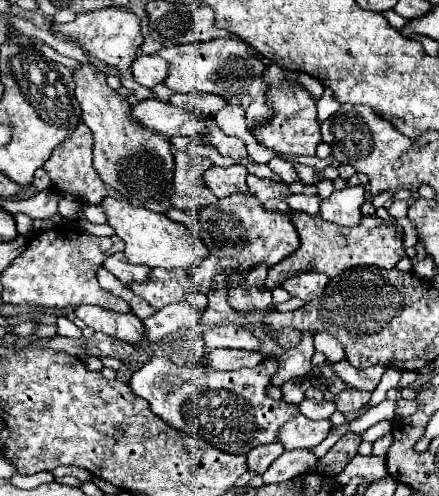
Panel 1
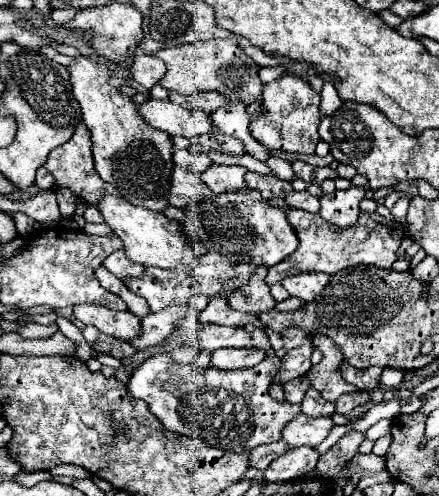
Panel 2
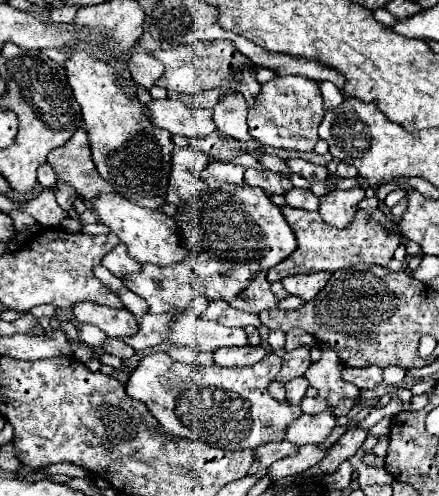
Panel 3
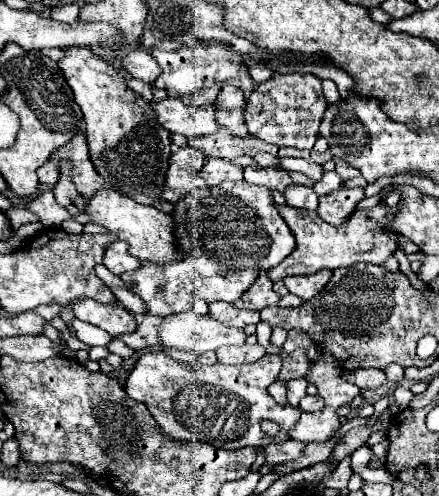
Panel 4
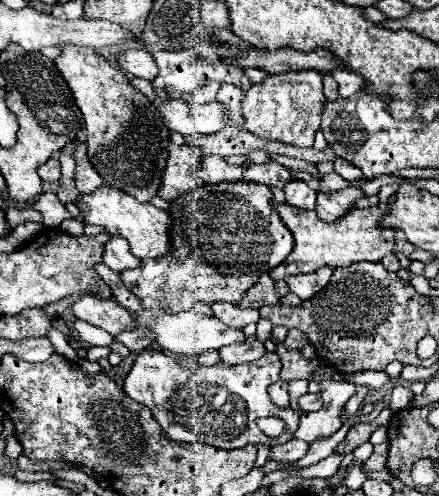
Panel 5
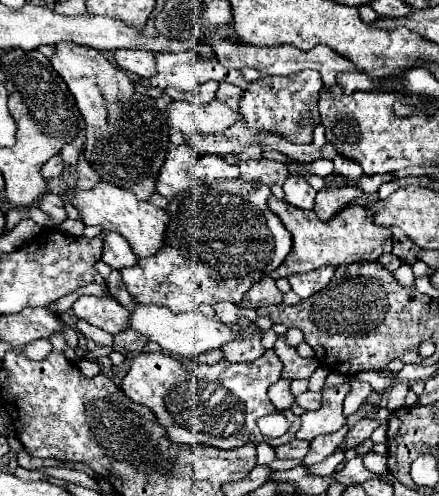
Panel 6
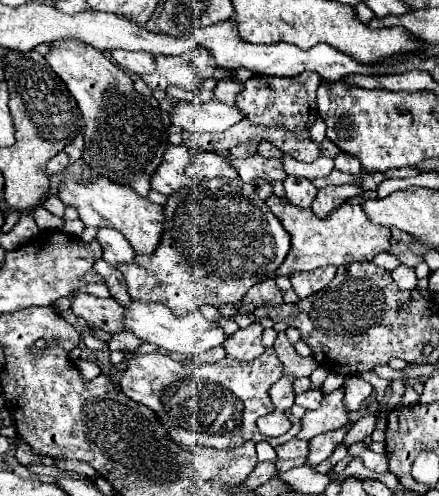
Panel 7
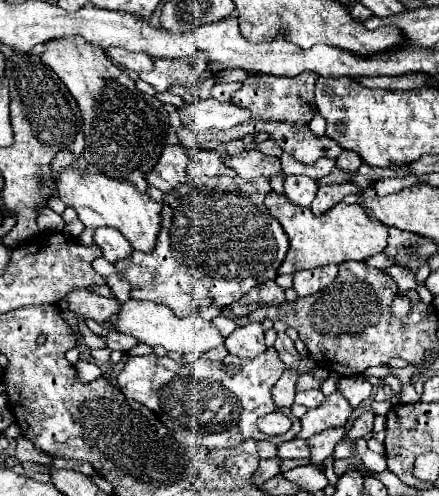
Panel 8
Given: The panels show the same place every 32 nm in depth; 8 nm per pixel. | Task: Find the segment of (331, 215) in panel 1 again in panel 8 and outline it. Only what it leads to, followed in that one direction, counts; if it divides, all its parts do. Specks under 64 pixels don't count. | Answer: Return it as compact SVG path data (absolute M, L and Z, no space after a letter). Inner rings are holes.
M342 182L342 184L326 184L326 186L320 186L318 192L316 192L316 198L314 202L310 204L310 210L314 214L322 214L326 212L328 208L332 208L334 204L342 202L342 198L346 194L356 194L360 192L360 188L354 184L354 182Z

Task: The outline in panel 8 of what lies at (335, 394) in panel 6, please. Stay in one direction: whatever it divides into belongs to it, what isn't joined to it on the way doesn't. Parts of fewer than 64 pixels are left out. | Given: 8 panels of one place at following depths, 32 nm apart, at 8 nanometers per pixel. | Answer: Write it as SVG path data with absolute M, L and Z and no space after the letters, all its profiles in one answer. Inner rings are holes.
M334 392L334 394L326 396L318 408L308 410L302 416L302 430L300 430L298 438L312 436L330 426L344 426L348 422L350 414L352 414L350 402L340 392Z

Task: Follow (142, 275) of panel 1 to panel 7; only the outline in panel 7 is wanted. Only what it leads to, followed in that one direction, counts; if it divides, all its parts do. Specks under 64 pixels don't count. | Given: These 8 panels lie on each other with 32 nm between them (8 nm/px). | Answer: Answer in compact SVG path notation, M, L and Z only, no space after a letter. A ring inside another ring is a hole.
M100 228L98 236L96 236L98 244L102 246L104 252L104 260L112 266L118 266L122 262L132 262L134 258L134 250L130 246L130 242L116 230L112 228Z

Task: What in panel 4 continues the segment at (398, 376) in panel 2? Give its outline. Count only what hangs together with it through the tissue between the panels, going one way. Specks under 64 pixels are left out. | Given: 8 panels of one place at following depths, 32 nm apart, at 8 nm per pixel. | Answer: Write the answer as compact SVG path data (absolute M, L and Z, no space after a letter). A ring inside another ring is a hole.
M388 364L384 368L384 374L386 374L388 382L400 382L404 378L404 368L400 364Z

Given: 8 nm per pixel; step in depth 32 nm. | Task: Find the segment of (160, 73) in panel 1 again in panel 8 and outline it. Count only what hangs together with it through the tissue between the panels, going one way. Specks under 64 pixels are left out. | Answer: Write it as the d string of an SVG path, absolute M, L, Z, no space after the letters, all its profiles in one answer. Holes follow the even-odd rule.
M108 46L106 48L106 54L118 62L120 66L124 66L126 70L132 70L132 72L144 72L148 68L152 68L152 58L144 56L142 52L134 54L134 52L128 52L126 48L118 48L118 46Z

